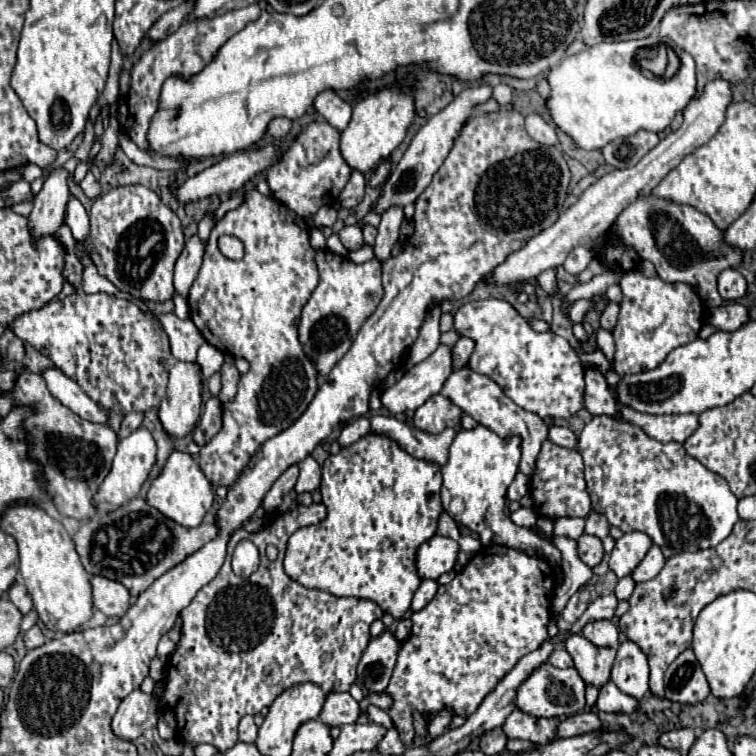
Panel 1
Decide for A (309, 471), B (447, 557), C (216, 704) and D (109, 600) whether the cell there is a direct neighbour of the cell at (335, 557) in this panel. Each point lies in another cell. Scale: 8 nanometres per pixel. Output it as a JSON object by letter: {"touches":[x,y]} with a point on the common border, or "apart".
{"A":{"touches":[321,476]},"B":{"touches":[416,556]},"C":{"touches":[317,588]},"D":"apart"}

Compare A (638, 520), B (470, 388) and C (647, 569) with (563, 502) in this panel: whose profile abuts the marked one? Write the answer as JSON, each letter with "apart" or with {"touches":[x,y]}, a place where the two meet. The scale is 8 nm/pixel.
{"A":{"touches":[584,479]},"B":{"touches":[537,456]},"C":"apart"}

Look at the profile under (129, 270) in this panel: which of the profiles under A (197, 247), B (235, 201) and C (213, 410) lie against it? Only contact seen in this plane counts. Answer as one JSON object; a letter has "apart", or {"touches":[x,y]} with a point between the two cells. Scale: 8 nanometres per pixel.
{"A":{"touches":[174,266]},"B":"apart","C":"apart"}

